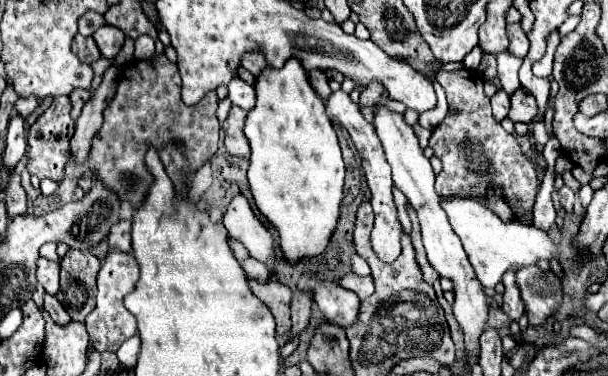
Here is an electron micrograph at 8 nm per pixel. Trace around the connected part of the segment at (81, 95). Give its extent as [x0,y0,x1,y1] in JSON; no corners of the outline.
[69,90,91,120]

